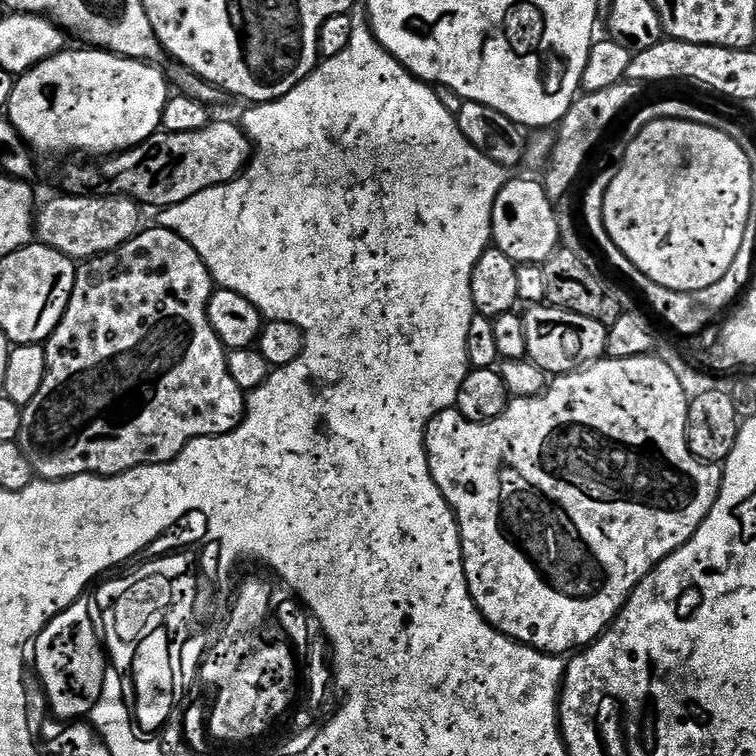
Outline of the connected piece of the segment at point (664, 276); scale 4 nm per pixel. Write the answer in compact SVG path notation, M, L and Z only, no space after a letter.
M659 120L658 122L649 122L639 129L641 132L633 138L628 144L628 149L624 152L624 161L620 164L620 169L612 176L612 181L608 184L608 189L604 192L604 200L602 199L602 211L604 213L604 225L606 226L606 234L610 234L610 238L614 242L614 246L618 246L618 250L622 250L622 254L626 254L626 258L630 258L630 262L634 262L634 266L638 266L638 270L642 270L642 274L646 274L646 278L650 278L650 282L658 282L658 286L666 286L666 290L678 290L679 292L693 292L694 290L706 290L706 286L714 286L714 282L718 282L718 278L722 278L722 274L726 274L726 270L730 270L730 266L734 263L734 257L738 255L738 249L742 247L742 238L746 238L746 230L749 224L753 223L752 216L752 164L753 157L746 154L746 150L742 150L742 146L738 146L738 142L734 142L734 138L729 138L726 134L722 134L718 130L710 130L710 126L698 126L698 122L686 122L685 120Z

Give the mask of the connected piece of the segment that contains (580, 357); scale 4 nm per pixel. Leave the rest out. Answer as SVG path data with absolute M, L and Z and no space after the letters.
M544 302L531 305L527 311L523 313L527 359L547 372L549 377L579 372L581 368L586 368L607 355L609 327L606 324L592 318L582 318L582 314L574 314L570 310L551 307Z

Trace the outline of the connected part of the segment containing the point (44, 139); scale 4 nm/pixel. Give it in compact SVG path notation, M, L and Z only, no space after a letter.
M83 47L73 52L62 51L41 64L35 64L12 85L6 119L16 127L33 153L64 157L87 154L92 158L107 158L137 148L146 142L146 138L161 131L162 114L170 95L170 80L166 72L147 60L131 60L113 52L101 52L99 48Z

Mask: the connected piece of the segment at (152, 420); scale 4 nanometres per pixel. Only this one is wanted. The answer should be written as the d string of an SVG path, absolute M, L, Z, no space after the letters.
M159 226L147 228L137 232L116 251L85 260L77 267L66 314L44 344L46 378L38 389L38 395L23 408L18 441L22 454L30 460L33 473L41 480L67 480L70 476L117 476L143 464L168 464L178 458L178 454L182 454L184 447L194 438L230 434L244 420L246 393L240 389L238 382L234 382L234 378L230 378L228 352L218 334L214 334L214 326L210 326L208 303L214 285L211 274L206 270L206 262L202 262L202 258L198 258L198 250L194 250L194 246L190 246L190 242L174 230Z

